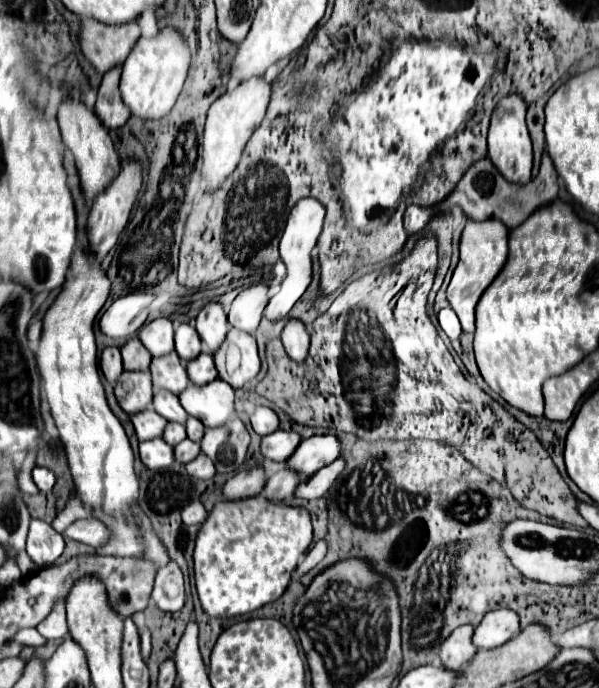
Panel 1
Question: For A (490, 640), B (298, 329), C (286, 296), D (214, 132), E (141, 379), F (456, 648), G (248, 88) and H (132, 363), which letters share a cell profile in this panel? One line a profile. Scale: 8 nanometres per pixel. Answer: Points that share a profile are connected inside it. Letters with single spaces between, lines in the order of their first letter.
A
B
C
D G
E
F
H

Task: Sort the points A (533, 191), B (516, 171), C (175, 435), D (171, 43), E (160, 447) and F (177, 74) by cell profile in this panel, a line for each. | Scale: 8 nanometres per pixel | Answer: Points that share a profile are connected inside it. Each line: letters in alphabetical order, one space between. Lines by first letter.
A
B
C
D F
E

